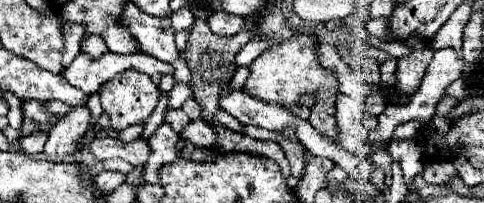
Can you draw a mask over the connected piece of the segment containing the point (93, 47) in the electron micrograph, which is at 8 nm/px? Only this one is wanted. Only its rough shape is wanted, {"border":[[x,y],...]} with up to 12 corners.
{"border":[[91,36],[81,50],[101,56],[107,46],[97,36]]}

